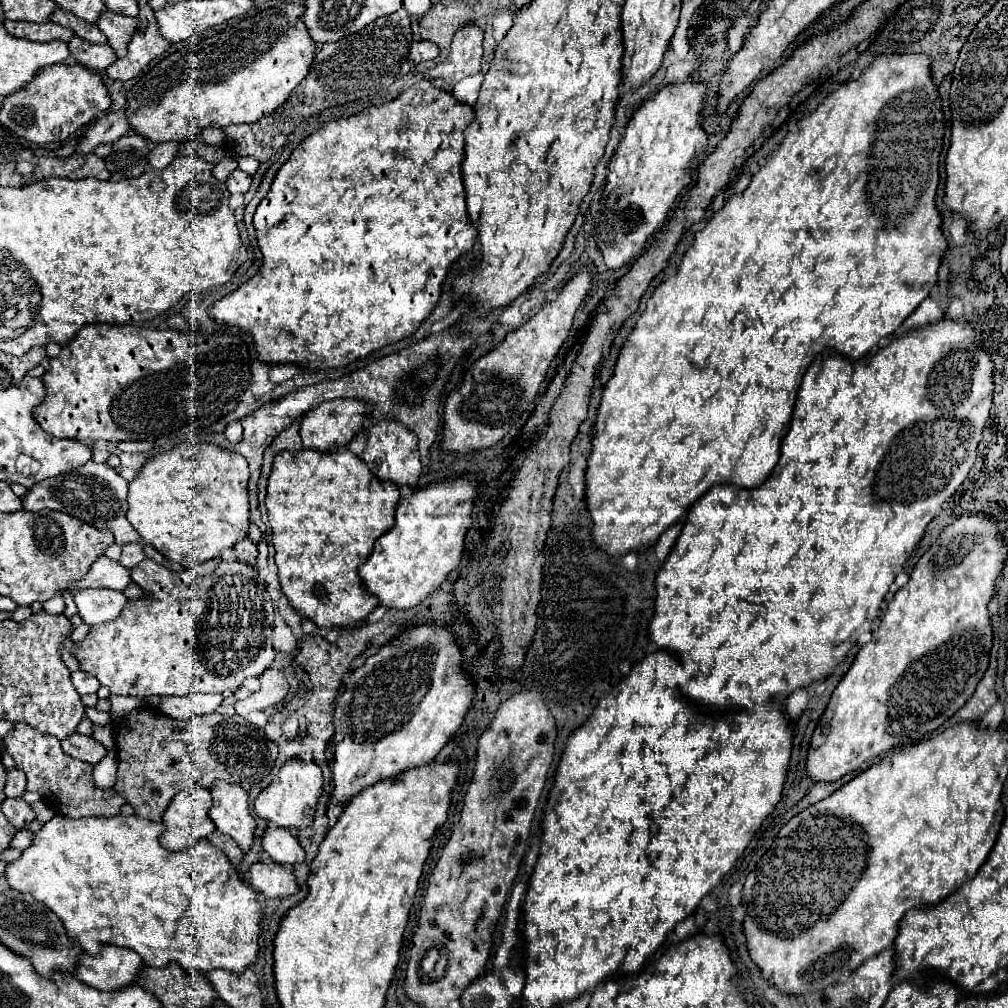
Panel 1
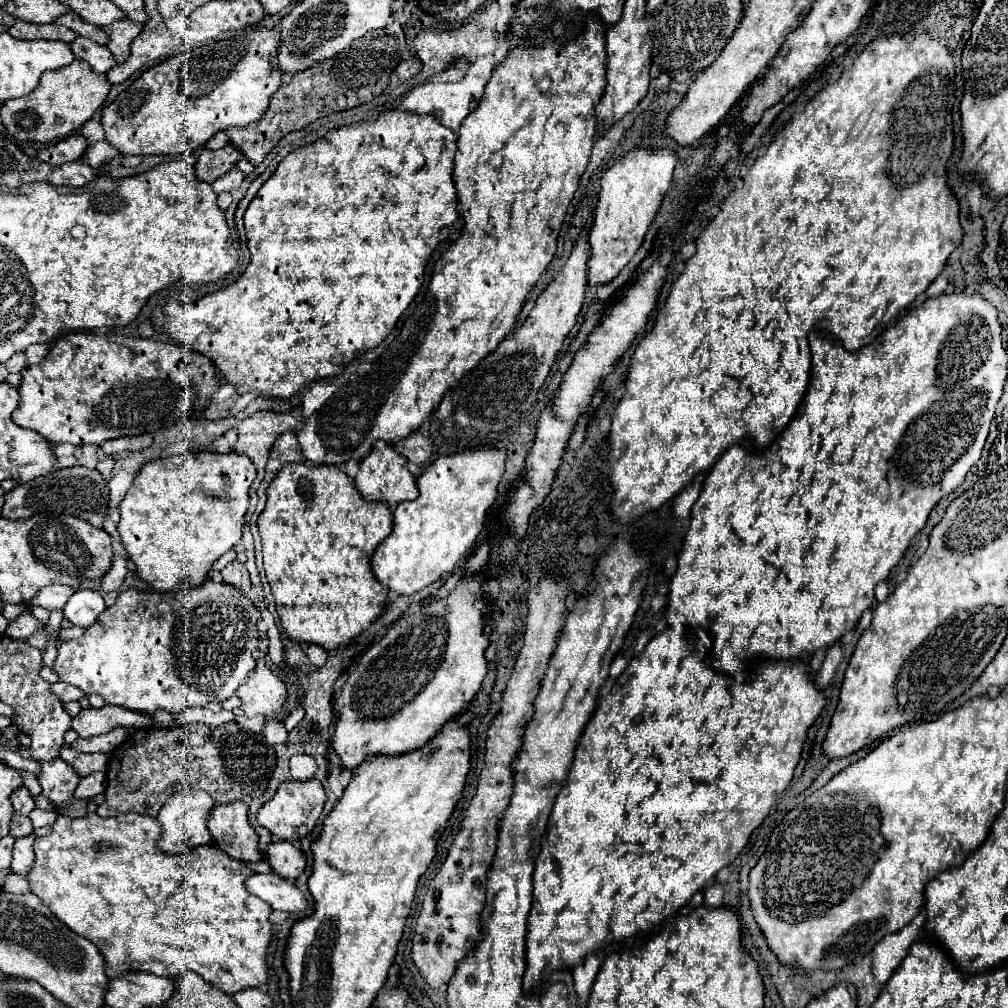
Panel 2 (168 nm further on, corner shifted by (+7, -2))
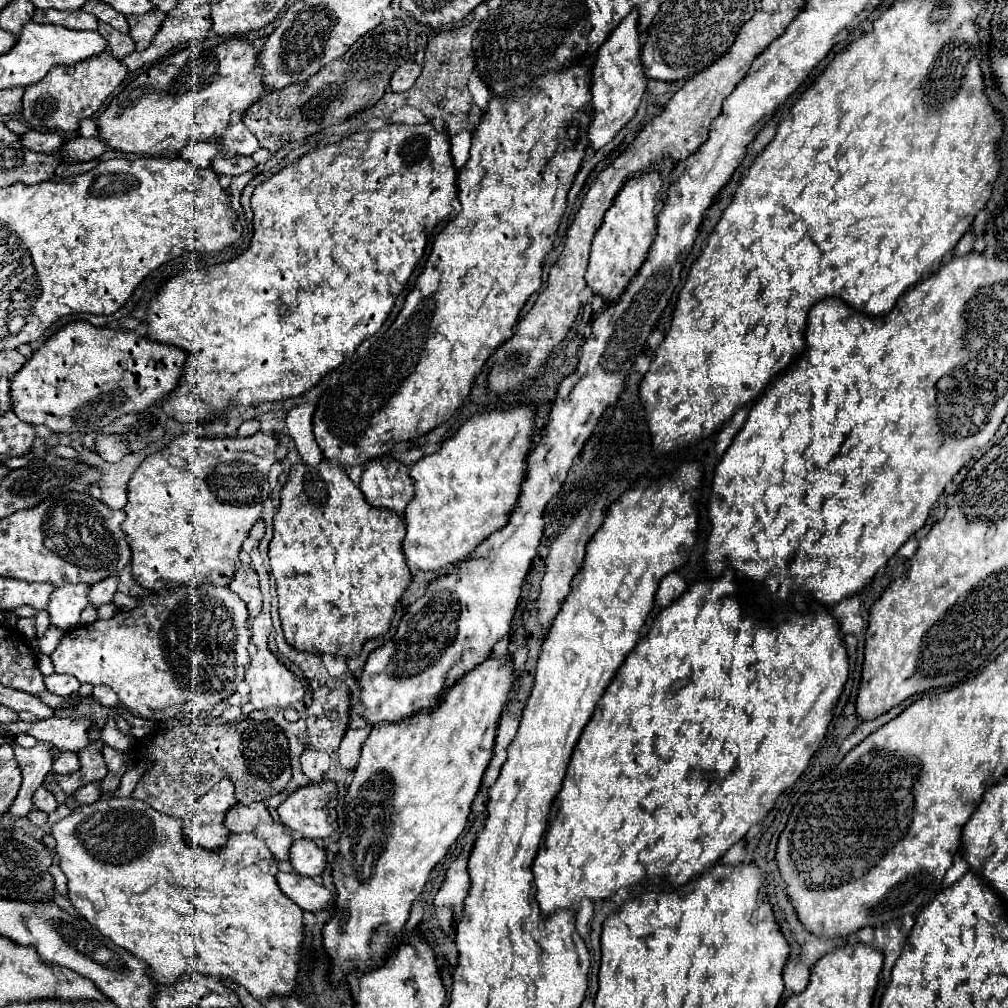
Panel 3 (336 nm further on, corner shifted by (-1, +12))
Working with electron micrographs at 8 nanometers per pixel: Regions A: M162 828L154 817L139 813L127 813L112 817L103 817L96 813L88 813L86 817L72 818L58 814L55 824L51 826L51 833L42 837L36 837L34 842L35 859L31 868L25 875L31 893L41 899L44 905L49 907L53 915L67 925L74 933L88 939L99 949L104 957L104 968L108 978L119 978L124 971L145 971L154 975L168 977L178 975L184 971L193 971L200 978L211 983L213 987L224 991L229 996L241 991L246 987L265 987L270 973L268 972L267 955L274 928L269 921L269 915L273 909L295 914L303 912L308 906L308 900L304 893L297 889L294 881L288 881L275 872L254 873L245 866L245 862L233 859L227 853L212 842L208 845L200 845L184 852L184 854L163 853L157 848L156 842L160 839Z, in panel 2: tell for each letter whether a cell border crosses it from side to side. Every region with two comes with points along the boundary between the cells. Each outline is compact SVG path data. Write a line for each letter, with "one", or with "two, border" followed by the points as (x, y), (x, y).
A: two, border (253, 871), (243, 884), (272, 909)

